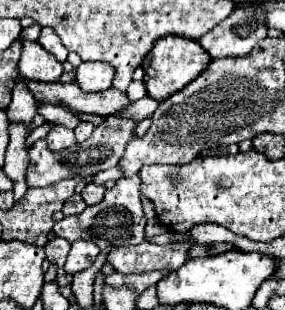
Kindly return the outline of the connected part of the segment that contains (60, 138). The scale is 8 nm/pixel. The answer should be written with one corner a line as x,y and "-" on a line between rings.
54,125
46,137
48,141
48,147
52,151
60,151
60,149
66,149
66,147
72,147
76,143
76,137
74,137
74,131
64,127
64,125

